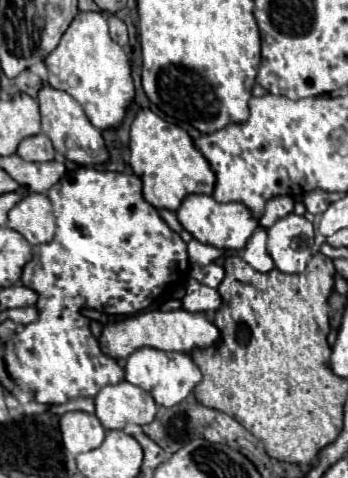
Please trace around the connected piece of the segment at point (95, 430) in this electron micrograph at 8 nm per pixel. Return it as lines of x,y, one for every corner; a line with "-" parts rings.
68,412
60,418
60,432
64,448
72,454
82,454
98,448
104,438
106,430
94,414
86,412

